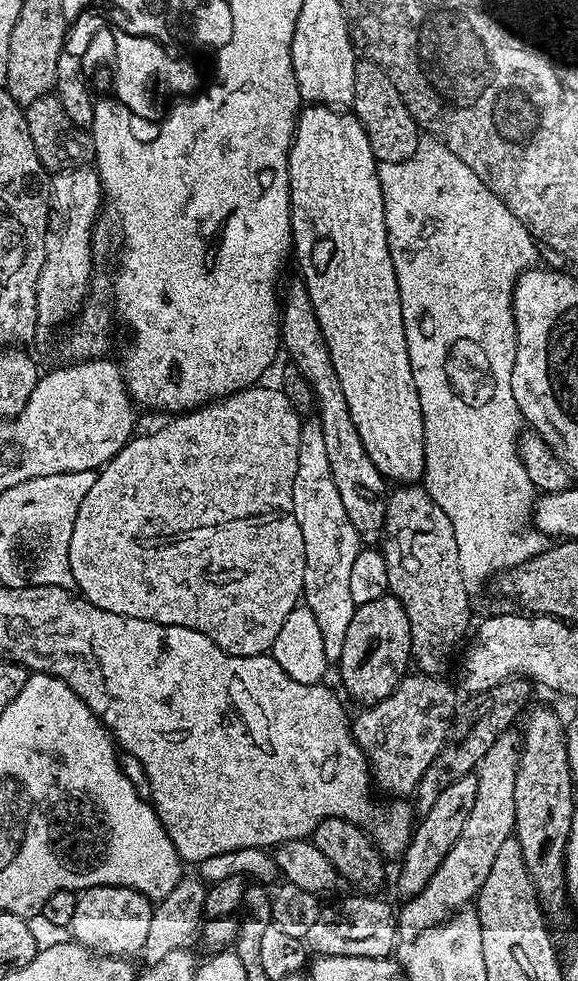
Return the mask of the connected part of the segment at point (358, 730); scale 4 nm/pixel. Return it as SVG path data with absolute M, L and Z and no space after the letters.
M405 675L389 696L367 705L351 721L352 736L368 757L375 787L377 784L388 792L415 793L422 774L426 774L426 766L442 750L458 711L457 689L452 689L447 679L412 675Z

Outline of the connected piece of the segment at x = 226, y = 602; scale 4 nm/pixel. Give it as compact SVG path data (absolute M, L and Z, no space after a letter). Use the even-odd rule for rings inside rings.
M253 386L243 388L241 392L233 392L231 396L225 396L215 402L209 402L201 407L191 409L183 414L176 414L171 417L169 424L161 426L157 432L148 432L145 436L133 435L126 447L118 450L118 454L108 461L103 468L96 472L94 486L87 491L82 499L82 504L78 507L78 514L74 521L74 532L70 534L69 564L73 571L73 582L75 591L89 600L98 610L110 610L110 614L118 614L125 618L142 618L146 622L158 622L166 626L186 626L190 630L198 630L198 634L206 634L210 642L214 642L223 652L228 652L232 656L263 656L271 649L274 638L278 630L282 628L287 615L290 614L301 603L304 590L304 571L306 570L306 546L302 542L302 530L298 530L298 518L294 518L294 474L298 470L298 442L300 441L300 425L302 417L290 406L290 398L279 387L264 388L265 386Z

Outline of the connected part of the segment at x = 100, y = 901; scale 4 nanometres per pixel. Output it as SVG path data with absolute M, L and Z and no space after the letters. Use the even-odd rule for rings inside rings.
M113 884L88 887L76 897L69 929L74 934L73 939L94 954L128 958L144 949L153 907L153 901L133 888L116 887Z

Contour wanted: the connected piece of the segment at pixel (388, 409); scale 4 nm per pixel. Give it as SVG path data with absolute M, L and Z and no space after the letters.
M312 104L305 107L296 122L296 136L292 140L292 149L288 155L288 177L290 178L290 206L292 207L292 243L295 259L300 259L301 273L299 272L299 275L310 294L314 314L318 318L320 329L326 338L326 346L330 350L330 358L334 362L334 374L338 374L338 382L342 382L342 394L346 394L346 406L350 406L350 418L354 418L354 426L358 426L358 438L362 438L362 446L366 446L366 454L370 454L370 462L374 462L374 466L378 466L385 481L397 480L395 483L400 486L415 485L424 475L422 402L418 402L414 374L410 370L410 354L406 346L402 302L398 294L398 278L394 274L394 262L390 258L390 246L388 245L384 199L378 178L378 161L370 146L370 138L366 138L366 130L362 130L356 115L351 111L337 110L335 107L323 104Z

